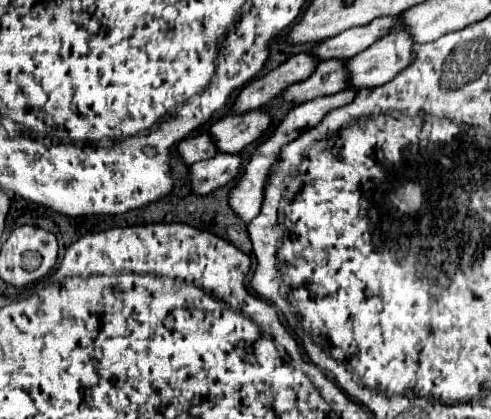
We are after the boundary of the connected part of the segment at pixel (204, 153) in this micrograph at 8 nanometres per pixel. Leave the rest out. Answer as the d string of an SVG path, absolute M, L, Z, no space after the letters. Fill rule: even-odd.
M201 133L197 137L183 139L177 149L187 165L193 165L193 163L203 161L203 159L211 159L217 155L217 145L213 143L209 133Z

